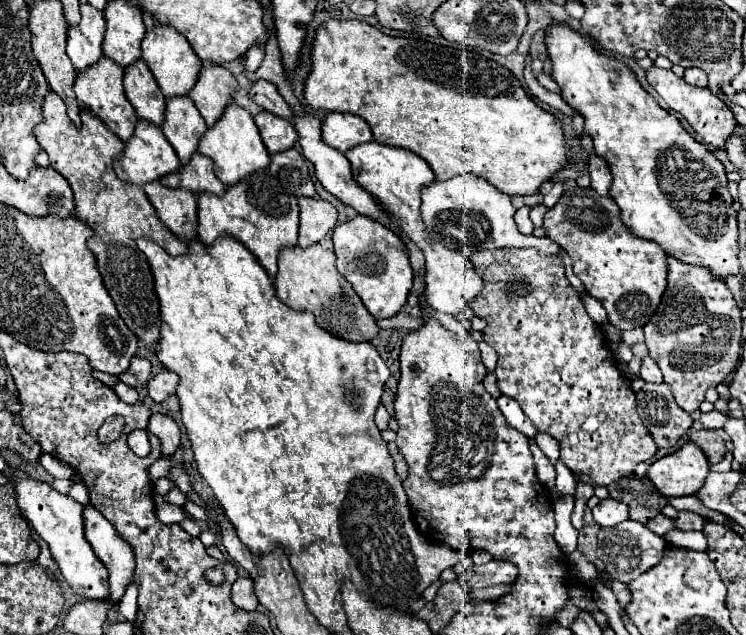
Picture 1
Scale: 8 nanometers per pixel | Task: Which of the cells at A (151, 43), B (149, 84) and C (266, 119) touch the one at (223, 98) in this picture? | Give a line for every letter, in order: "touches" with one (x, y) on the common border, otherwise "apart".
A: touches (196, 79)
B: apart
C: apart

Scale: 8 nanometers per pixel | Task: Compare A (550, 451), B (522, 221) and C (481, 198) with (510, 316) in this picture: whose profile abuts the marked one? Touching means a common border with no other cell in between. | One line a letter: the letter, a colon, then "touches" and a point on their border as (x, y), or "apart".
A: touches (552, 438)
B: apart
C: touches (518, 248)

